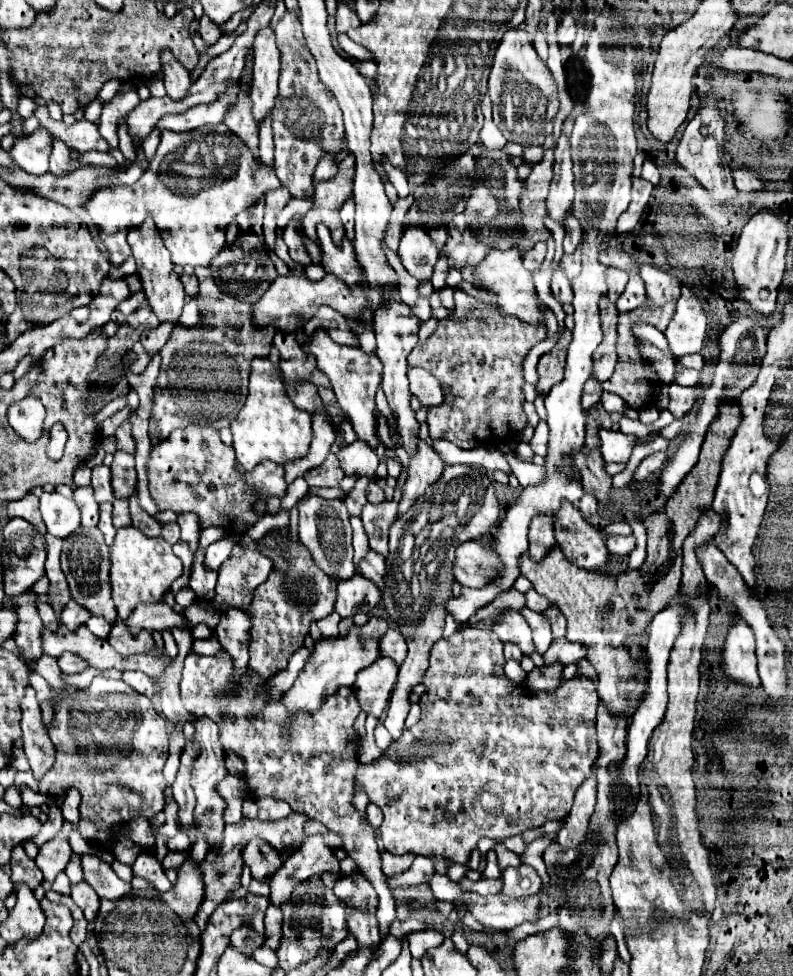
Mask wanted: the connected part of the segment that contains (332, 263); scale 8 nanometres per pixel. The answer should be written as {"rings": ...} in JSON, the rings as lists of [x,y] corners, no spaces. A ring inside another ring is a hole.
{"rings":[[[322,224],[318,226],[318,240],[316,240],[318,248],[320,248],[320,256],[322,256],[322,268],[330,274],[336,274],[338,278],[342,278],[348,286],[364,286],[364,290],[370,294],[370,288],[366,286],[366,280],[362,276],[362,270],[358,266],[356,254],[354,254],[354,246],[348,238],[342,240],[342,246],[334,246],[328,228],[324,228]]]}

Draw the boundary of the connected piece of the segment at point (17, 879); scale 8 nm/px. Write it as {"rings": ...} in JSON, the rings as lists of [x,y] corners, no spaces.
{"rings":[[[16,846],[12,850],[10,866],[12,866],[12,882],[14,882],[14,886],[18,886],[20,882],[24,882],[24,884],[28,884],[34,890],[42,882],[40,868],[36,866],[36,862],[32,858],[26,856],[26,852],[24,852],[22,846]]]}

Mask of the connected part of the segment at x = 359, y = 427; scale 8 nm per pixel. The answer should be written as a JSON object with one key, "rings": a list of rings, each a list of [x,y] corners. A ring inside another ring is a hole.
{"rings":[[[316,330],[316,334],[308,340],[306,336],[298,336],[298,340],[304,344],[306,352],[316,356],[318,360],[318,368],[330,378],[334,394],[338,398],[338,406],[342,408],[342,412],[348,416],[356,436],[360,440],[364,440],[368,446],[378,448],[380,438],[376,436],[376,418],[374,418],[374,410],[376,410],[376,390],[380,388],[380,378],[382,378],[382,362],[376,354],[368,354],[362,348],[354,348],[354,346],[340,346],[336,344],[326,330]]]}

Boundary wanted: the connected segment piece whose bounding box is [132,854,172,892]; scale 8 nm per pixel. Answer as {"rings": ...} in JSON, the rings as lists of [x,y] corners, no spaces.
{"rings":[[[140,854],[140,856],[136,858],[132,870],[134,870],[136,876],[142,876],[142,878],[150,880],[160,892],[168,892],[168,890],[172,888],[170,880],[168,880],[166,874],[164,874],[162,864],[160,864],[152,854]]]}

